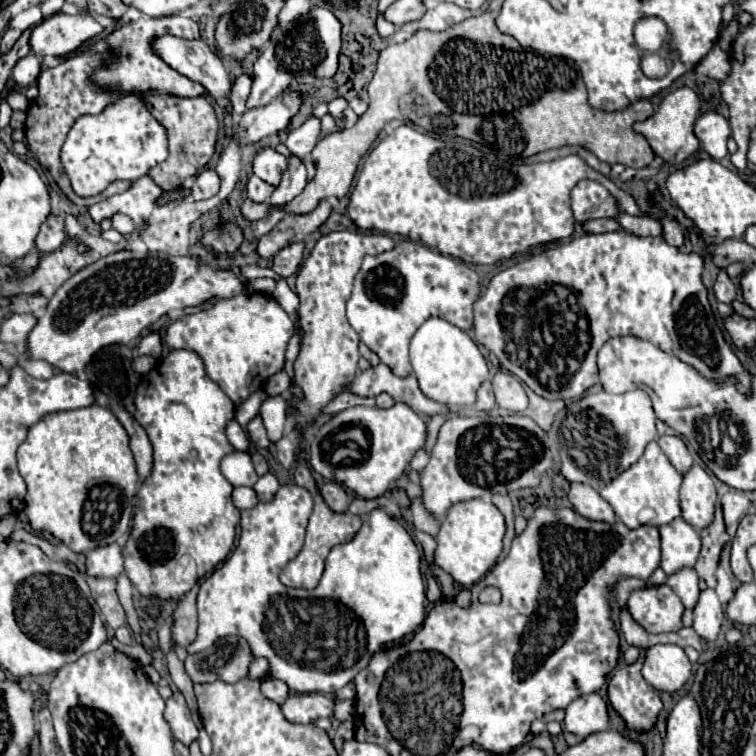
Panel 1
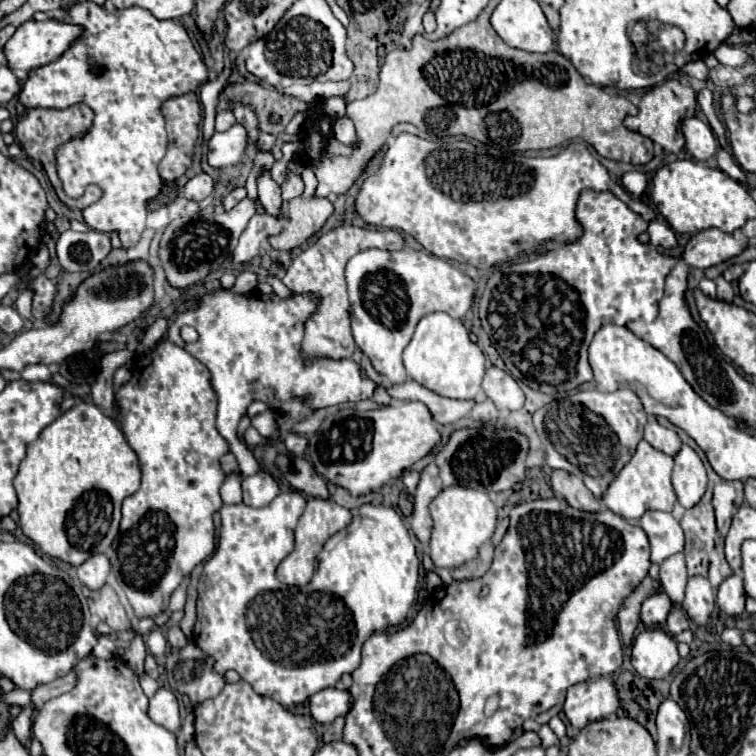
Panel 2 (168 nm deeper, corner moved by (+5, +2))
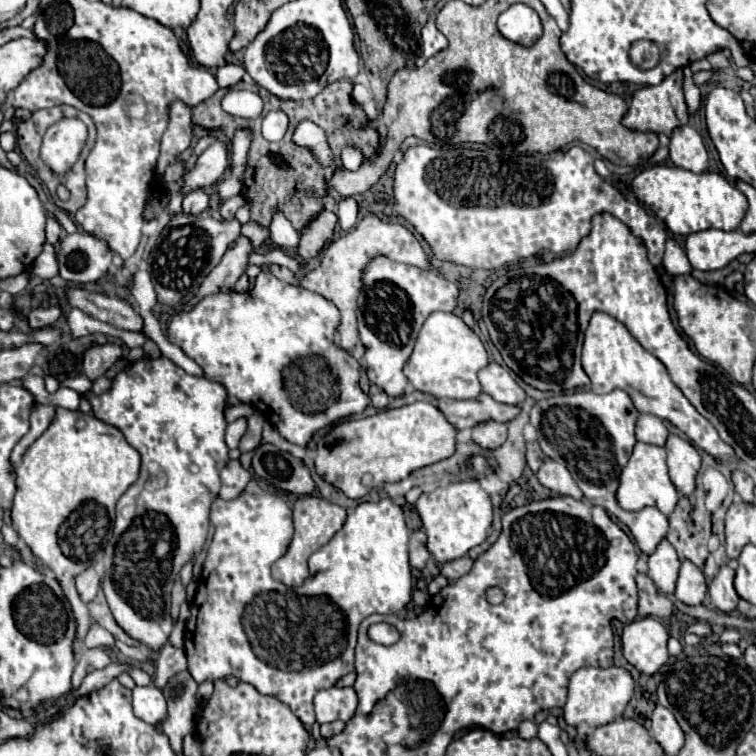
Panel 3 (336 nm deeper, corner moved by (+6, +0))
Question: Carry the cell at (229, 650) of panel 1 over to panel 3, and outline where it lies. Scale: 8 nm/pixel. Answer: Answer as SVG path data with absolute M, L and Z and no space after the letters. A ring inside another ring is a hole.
M186 670L176 674L162 690L168 704L168 716L154 728L168 736L170 746L176 754L182 752L182 738L194 732L196 728L196 716L198 716L196 690L198 684L194 682L194 678L190 678Z

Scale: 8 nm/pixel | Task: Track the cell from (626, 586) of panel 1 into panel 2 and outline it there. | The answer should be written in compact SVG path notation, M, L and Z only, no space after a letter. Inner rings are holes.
M645 578L645 580L643 580L643 582L625 598L622 607L617 614L625 648L629 648L629 646L633 644L633 632L635 632L637 624L641 622L641 620L639 620L641 602L643 602L647 596L651 596L653 592L659 592L659 590L661 590L661 584L659 584L657 580Z

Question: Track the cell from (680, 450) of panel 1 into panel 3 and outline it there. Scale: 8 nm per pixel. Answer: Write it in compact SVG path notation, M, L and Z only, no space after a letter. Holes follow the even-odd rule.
M638 414L638 420L636 420L636 440L638 442L664 446L666 438L668 438L668 430L662 418L654 414Z

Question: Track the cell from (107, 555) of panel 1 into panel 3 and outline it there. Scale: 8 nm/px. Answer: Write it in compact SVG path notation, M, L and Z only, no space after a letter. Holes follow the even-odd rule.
M94 568L84 570L82 574L76 576L76 590L78 590L78 594L80 594L80 598L82 598L84 604L88 604L88 602L94 600L96 592L100 590L100 576L96 574Z

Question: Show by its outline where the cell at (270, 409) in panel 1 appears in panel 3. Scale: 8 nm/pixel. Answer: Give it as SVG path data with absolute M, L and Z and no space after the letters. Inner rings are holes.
M238 418L236 422L228 424L228 428L226 428L226 444L228 444L230 448L236 448L238 440L240 440L240 436L242 436L244 432L246 432L246 420L244 420L244 418Z

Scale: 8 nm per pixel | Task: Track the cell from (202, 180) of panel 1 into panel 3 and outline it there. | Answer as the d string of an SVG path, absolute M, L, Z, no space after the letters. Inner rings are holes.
M194 190L188 196L184 196L184 202L182 202L182 212L184 214L198 216L206 208L208 208L208 196L206 196L204 190Z

